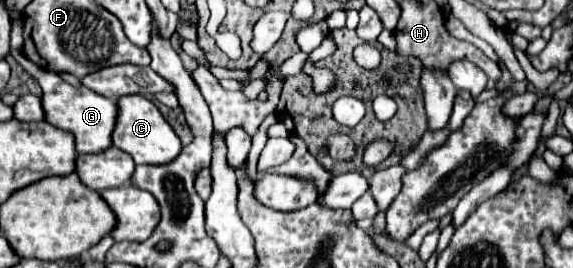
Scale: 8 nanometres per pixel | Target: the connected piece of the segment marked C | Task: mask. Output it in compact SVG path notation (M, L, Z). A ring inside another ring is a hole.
M124 95L124 99L118 99L118 119L112 133L112 145L130 153L136 165L162 165L170 163L180 151L180 139L172 131L172 127L166 123L158 107L148 101L142 95Z

